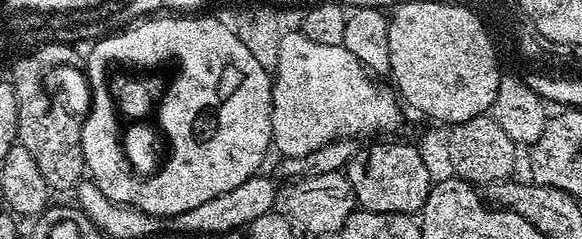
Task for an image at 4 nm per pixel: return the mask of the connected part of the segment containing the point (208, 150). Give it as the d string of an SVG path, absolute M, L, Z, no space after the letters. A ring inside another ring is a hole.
M149 16L138 21L141 22L138 26L130 25L128 28L122 28L116 32L98 37L90 45L94 46L90 48L89 54L87 50L87 57L83 62L83 71L89 79L92 102L88 113L84 115L81 122L81 139L83 140L85 170L91 181L103 192L103 196L107 196L116 202L122 202L124 206L134 206L136 210L142 210L154 216L161 216L164 210L167 212L166 215L172 216L187 212L187 208L196 208L199 204L204 204L206 200L215 200L215 196L223 196L223 192L231 192L231 188L243 184L243 180L254 177L260 171L257 169L264 164L265 153L271 150L273 146L273 78L270 71L265 70L263 64L259 64L259 60L255 60L255 56L251 56L251 51L243 45L243 40L239 40L239 36L235 36L235 32L231 32L231 28L227 28L227 24L223 24L216 16L209 16L209 18L197 18L201 16L157 17L161 16ZM136 62L141 66L157 66L160 62L177 62L177 75L170 80L169 87L166 90L164 87L159 98L161 106L156 107L159 122L165 122L165 130L169 130L169 138L149 138L149 126L141 126L141 134L137 134L137 126L132 126L132 124L121 126L121 122L117 122L117 110L113 110L115 99L113 94L105 94L103 75L109 70L118 68L117 66L133 66Z

